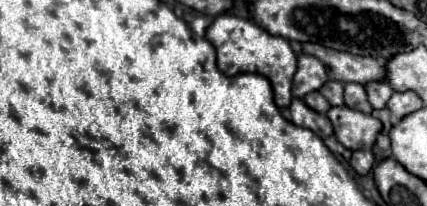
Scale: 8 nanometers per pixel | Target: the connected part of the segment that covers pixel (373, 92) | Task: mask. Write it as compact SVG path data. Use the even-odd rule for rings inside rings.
M372 80L364 88L366 88L368 102L372 104L372 108L384 108L390 96L394 94L394 90L388 86L386 80Z

